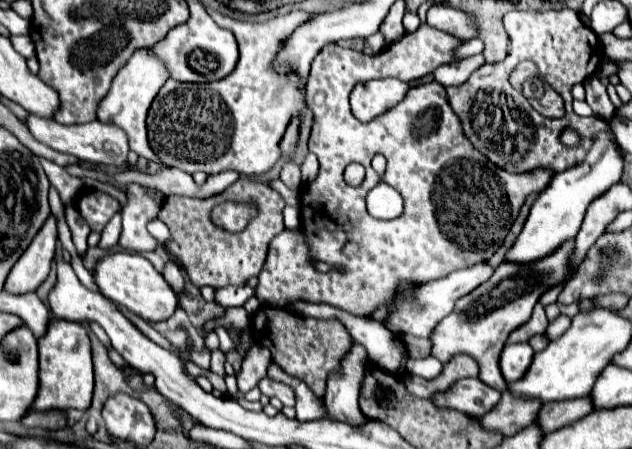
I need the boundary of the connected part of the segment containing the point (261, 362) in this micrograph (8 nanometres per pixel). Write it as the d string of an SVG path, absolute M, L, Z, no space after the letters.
M254 343L246 359L242 361L242 371L238 375L238 395L244 395L252 387L256 387L258 381L266 375L266 369L270 363L272 359L268 355L268 349Z

